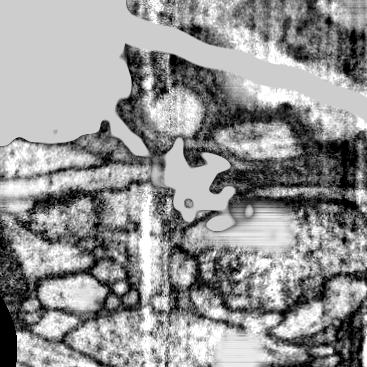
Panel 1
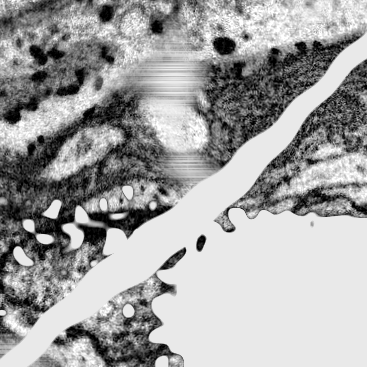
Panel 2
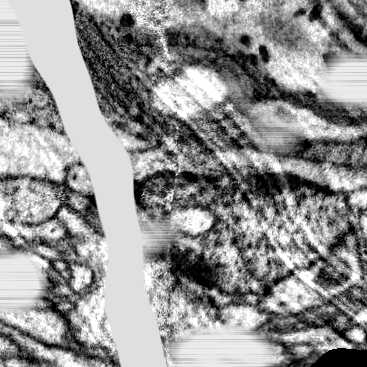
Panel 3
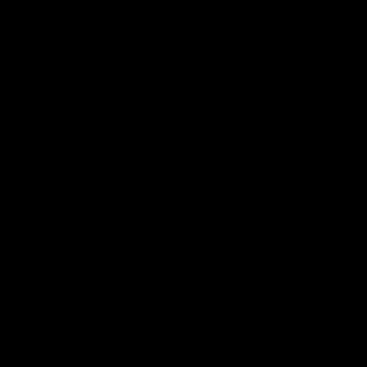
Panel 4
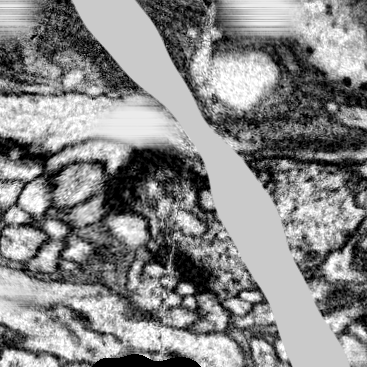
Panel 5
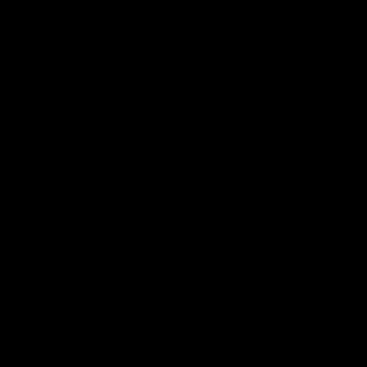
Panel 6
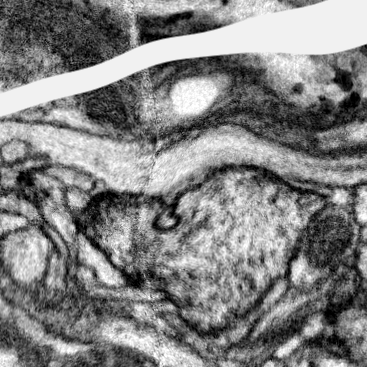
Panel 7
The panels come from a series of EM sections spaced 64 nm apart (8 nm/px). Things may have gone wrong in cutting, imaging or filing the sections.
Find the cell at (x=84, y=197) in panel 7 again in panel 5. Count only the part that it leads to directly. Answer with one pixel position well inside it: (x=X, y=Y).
(x=81, y=183)

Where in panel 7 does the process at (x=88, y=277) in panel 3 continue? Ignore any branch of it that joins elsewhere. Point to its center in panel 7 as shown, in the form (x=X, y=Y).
(x=47, y=193)

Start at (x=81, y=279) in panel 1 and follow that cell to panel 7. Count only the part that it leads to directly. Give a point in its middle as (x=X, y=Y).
(x=28, y=252)

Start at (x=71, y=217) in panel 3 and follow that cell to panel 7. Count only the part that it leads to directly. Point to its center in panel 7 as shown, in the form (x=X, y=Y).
(x=70, y=176)

